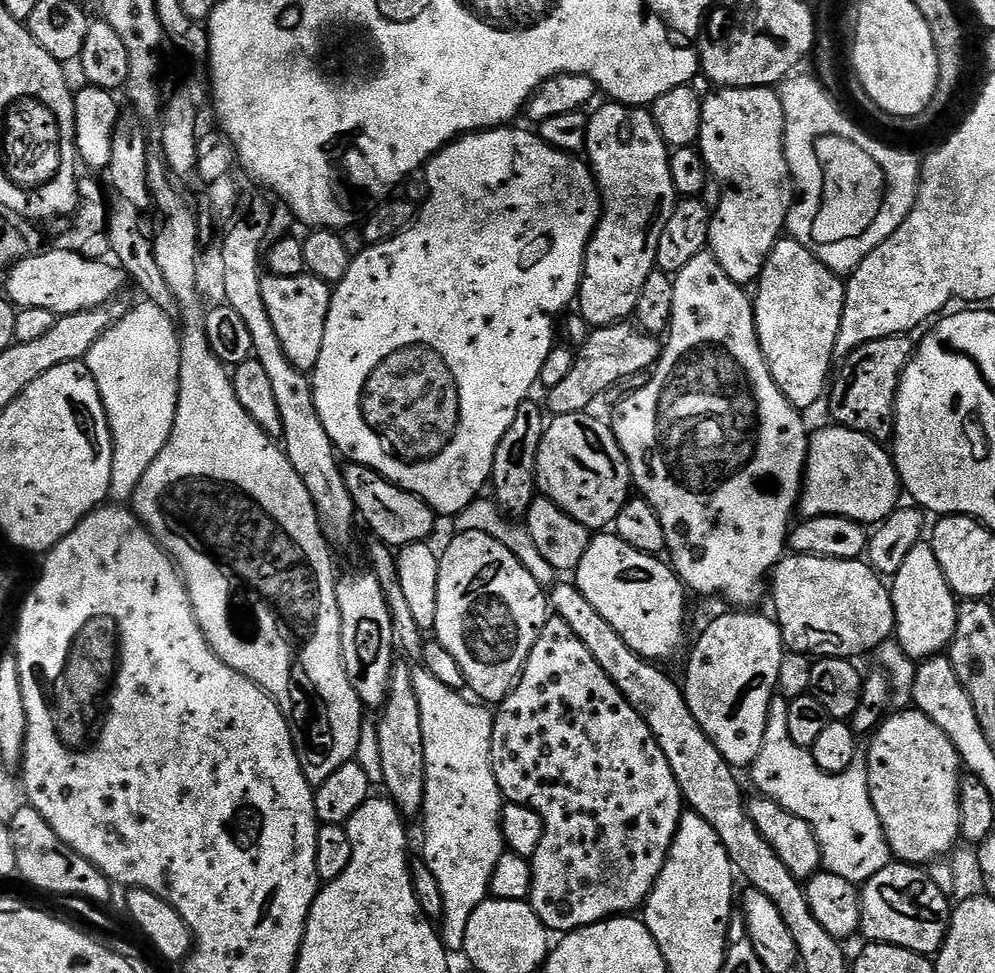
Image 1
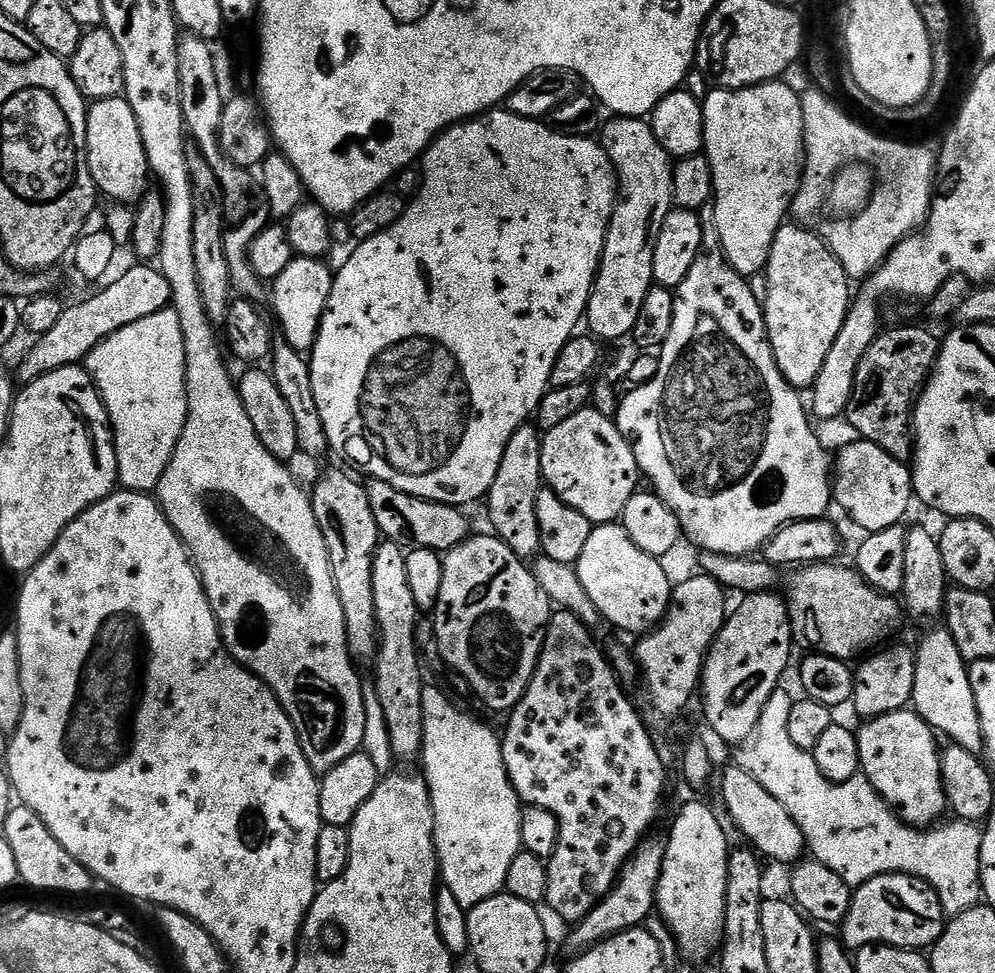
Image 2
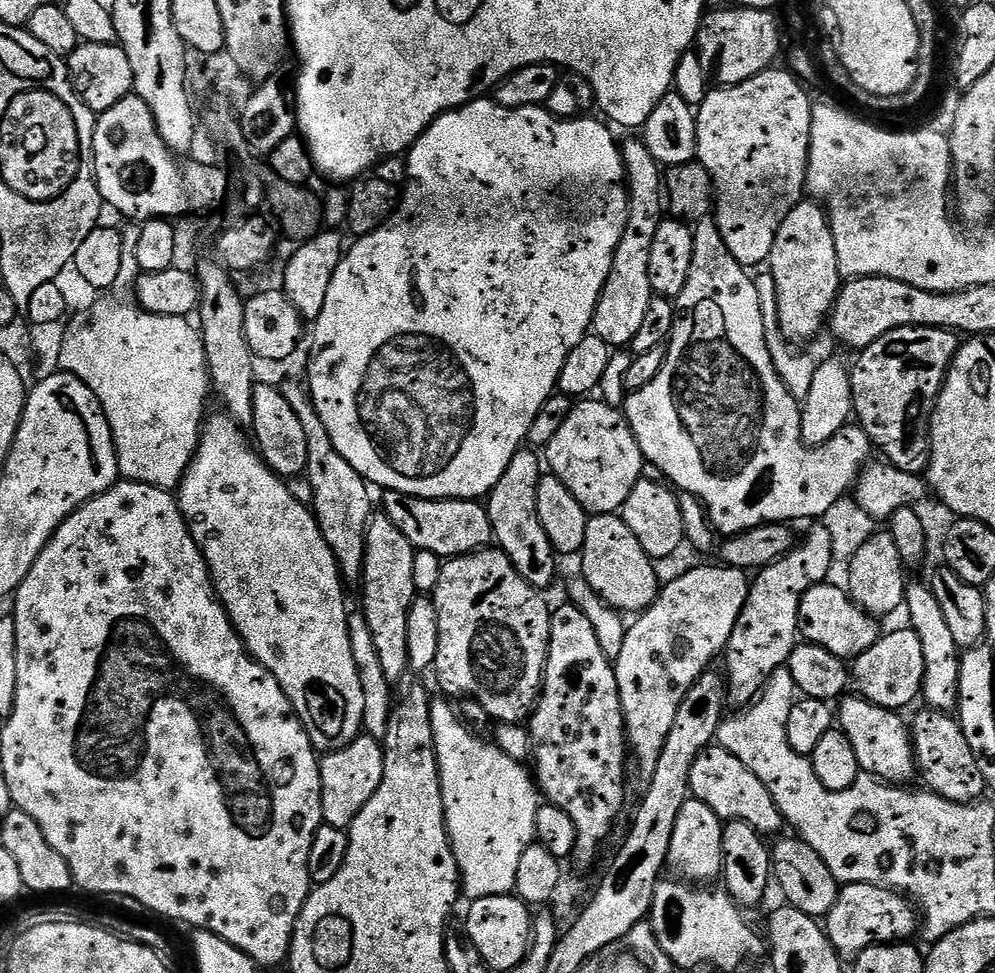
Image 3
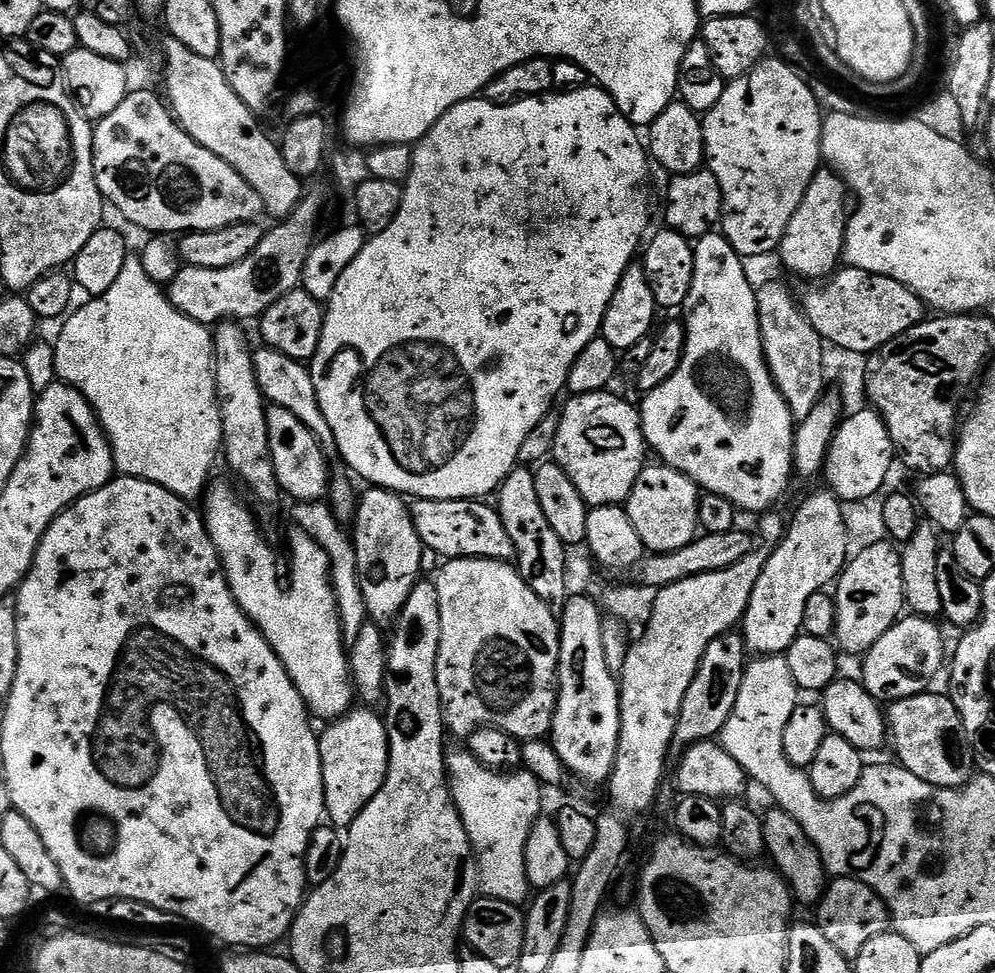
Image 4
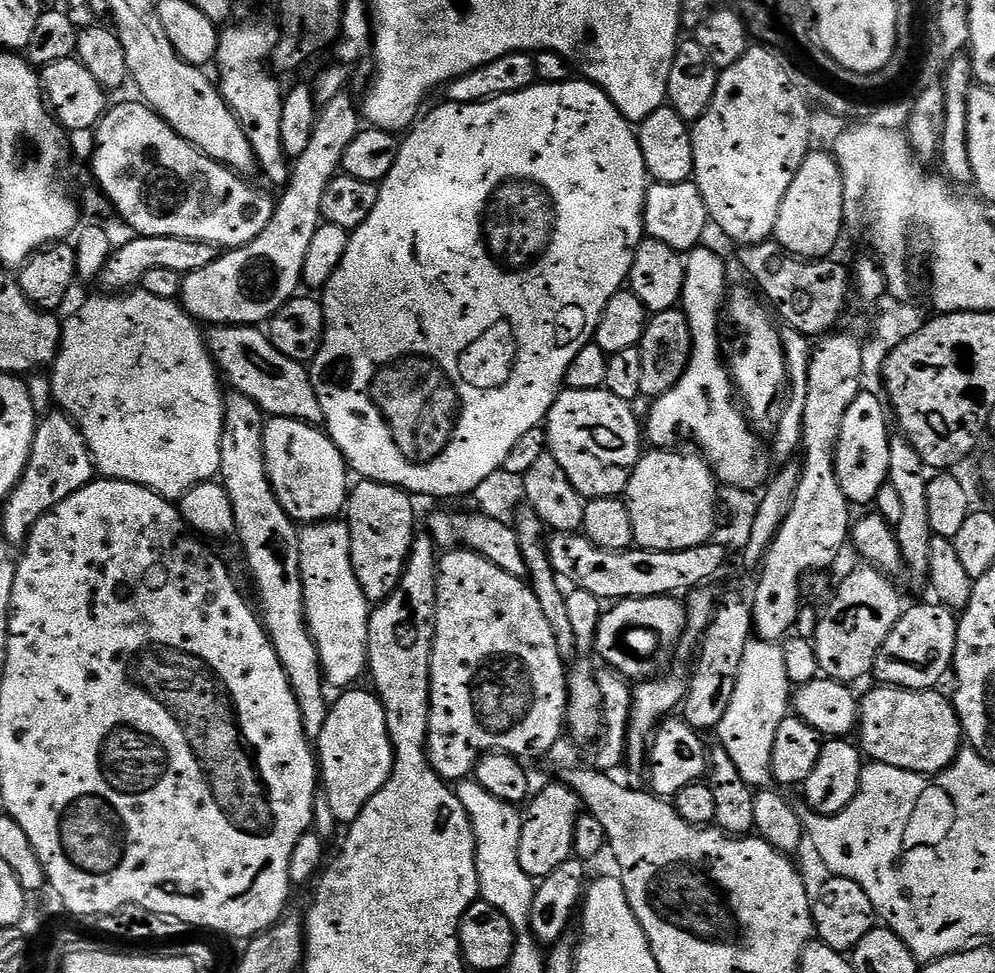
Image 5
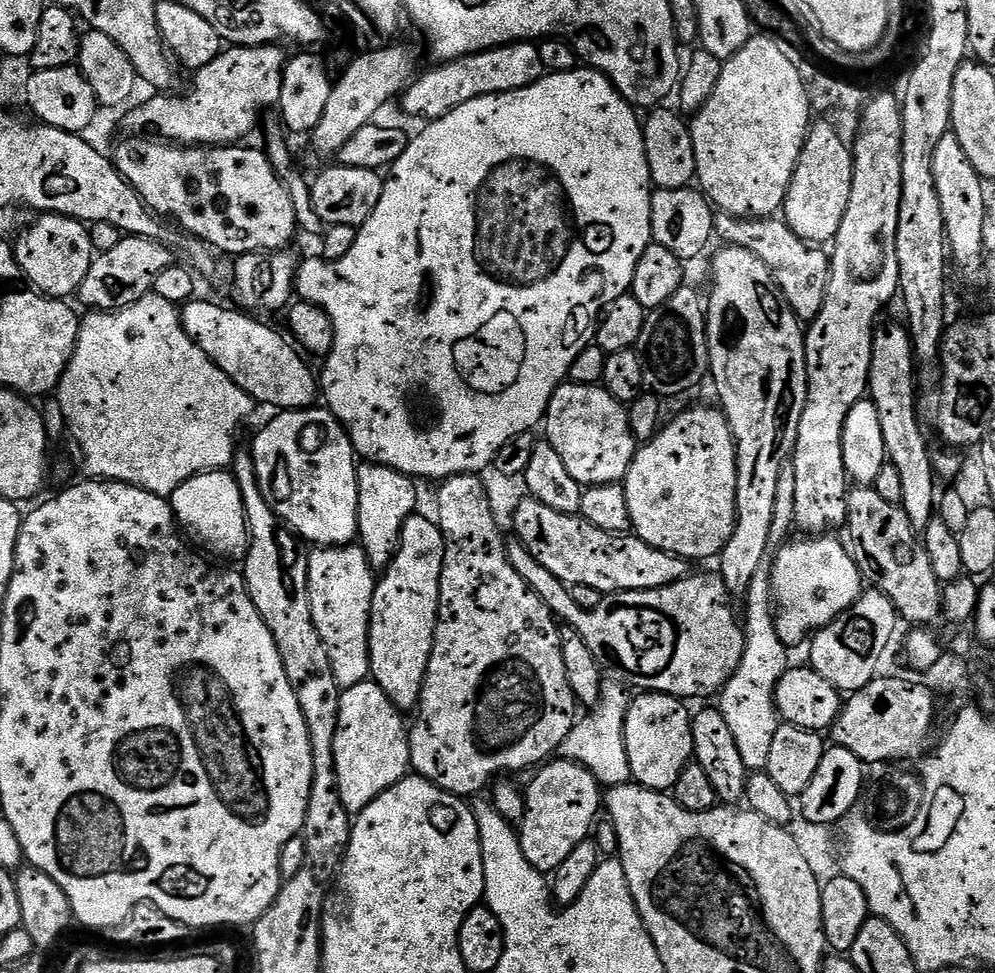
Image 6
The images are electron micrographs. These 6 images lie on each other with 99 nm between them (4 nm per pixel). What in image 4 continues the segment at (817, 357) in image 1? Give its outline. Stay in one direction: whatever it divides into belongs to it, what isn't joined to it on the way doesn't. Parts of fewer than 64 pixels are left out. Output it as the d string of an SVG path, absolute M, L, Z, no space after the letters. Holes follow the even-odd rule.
M827 166L821 167L820 171L816 173L816 176L810 182L810 186L806 190L806 194L802 198L802 202L798 206L798 210L794 210L794 218L790 218L790 226L786 226L786 234L784 235L784 237L782 238L782 242L780 243L778 249L778 257L780 256L781 262L784 263L785 266L788 267L794 275L801 276L802 279L808 280L804 282L823 281L825 278L831 276L833 272L837 271L838 265L841 263L842 257L844 255L844 230L846 227L846 208L844 212L844 196L846 200L846 185L844 181L841 180L840 177L837 176L831 168Z

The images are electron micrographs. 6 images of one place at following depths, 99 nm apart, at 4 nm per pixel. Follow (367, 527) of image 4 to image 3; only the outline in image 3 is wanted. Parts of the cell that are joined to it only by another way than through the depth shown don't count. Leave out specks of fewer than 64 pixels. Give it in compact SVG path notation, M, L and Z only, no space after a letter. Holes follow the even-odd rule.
M383 514L373 515L368 522L366 554L364 555L364 605L362 611L369 624L370 635L382 662L383 673L392 686L410 672L410 610L418 599L416 592L417 549Z

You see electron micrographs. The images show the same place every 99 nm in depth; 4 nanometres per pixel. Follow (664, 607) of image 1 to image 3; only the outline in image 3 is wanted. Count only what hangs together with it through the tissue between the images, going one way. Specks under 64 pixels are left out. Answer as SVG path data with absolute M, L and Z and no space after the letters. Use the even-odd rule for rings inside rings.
M619 515L592 516L589 519L582 559L583 580L590 582L596 593L621 614L643 612L655 602L662 587L662 580L656 577L657 565L646 554L646 550L642 550L642 542L638 542L638 538L630 534L630 526L626 526L626 522Z

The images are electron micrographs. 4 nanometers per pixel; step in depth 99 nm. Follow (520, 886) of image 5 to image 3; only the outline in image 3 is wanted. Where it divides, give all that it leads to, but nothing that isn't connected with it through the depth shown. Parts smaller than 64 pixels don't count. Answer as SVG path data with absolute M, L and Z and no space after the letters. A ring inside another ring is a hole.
M444 698L432 700L430 706L430 726L434 730L434 750L440 771L440 789L444 803L444 825L448 827L448 837L452 843L452 853L460 867L460 887L469 901L491 896L511 896L516 890L518 862L522 854L534 843L536 835L536 815L542 803L535 779L524 764L514 762L495 743L475 736L456 717L449 701Z

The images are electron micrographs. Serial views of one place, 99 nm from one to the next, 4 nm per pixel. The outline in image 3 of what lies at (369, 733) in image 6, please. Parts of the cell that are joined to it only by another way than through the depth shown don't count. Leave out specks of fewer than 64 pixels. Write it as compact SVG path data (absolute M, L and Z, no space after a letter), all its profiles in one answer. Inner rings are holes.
M361 734L337 752L327 753L320 760L320 801L323 823L351 828L354 818L362 814L362 806L374 798L378 786L382 786L384 773L384 745L374 737Z

